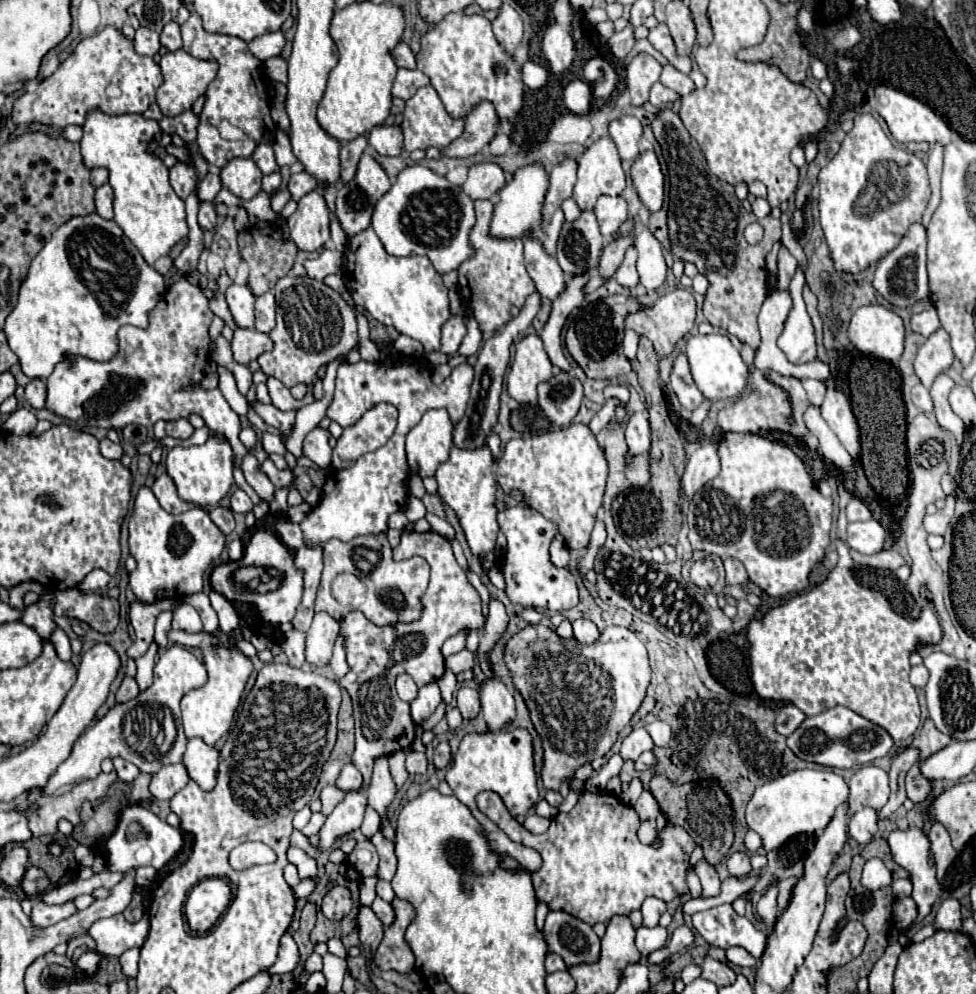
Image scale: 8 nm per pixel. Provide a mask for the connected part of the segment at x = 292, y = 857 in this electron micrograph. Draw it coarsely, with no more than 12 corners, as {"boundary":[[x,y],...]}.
{"boundary":[[289,846],[287,860],[301,880],[317,876],[317,864],[305,850]]}

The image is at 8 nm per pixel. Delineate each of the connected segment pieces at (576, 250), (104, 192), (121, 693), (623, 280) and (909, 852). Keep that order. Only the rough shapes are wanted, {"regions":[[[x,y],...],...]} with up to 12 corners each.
{"regions":[[[591,210],[565,222],[557,262],[571,278],[597,272],[605,240]],[[97,188],[95,204],[101,218],[113,220],[113,190]],[[123,678],[117,702],[129,702],[139,694],[133,678]],[[635,246],[625,252],[613,276],[623,288],[639,284]],[[921,828],[893,830],[893,860],[913,882],[919,924],[939,896],[929,836]]]}

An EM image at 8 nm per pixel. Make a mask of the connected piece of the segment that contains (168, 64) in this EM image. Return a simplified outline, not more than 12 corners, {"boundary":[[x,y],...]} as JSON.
{"boundary":[[185,50],[161,58],[163,116],[177,116],[205,94],[215,60]]}

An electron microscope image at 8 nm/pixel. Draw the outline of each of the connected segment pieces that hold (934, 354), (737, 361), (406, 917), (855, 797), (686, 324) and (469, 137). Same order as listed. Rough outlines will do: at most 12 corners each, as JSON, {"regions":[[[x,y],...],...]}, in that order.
{"regions":[[[939,328],[921,346],[915,374],[929,388],[955,356]],[[725,334],[691,336],[685,354],[709,400],[743,396],[749,368]],[[395,898],[397,920],[385,930],[375,952],[381,970],[407,974],[413,952],[405,930],[413,922],[413,906]],[[859,768],[849,780],[851,800],[881,810],[889,798],[887,772]],[[685,288],[629,314],[625,328],[647,336],[657,356],[693,328],[695,298]],[[481,102],[467,114],[463,136],[443,154],[473,156],[499,130],[497,112]]]}

